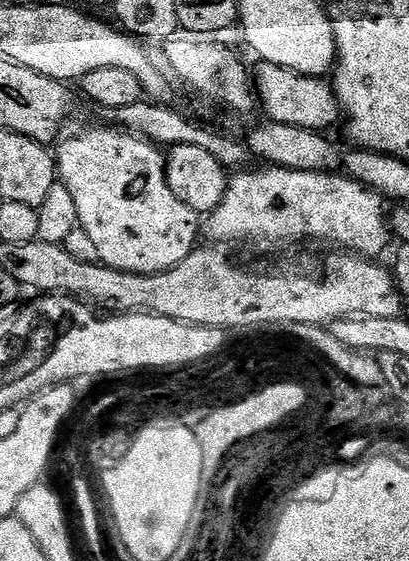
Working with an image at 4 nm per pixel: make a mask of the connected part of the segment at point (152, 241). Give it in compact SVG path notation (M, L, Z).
M110 127L91 128L72 140L63 140L58 145L59 152L57 148L58 179L69 186L73 202L77 202L79 227L89 234L90 240L97 246L100 264L142 276L167 272L195 251L195 239L199 232L201 236L200 217L192 208L185 206L177 194L173 194L167 181L167 161L160 145L139 134Z

